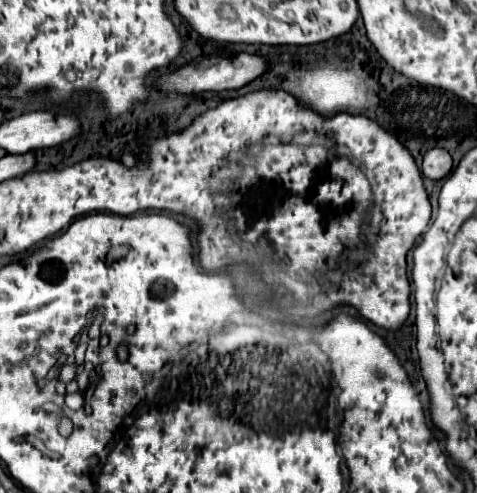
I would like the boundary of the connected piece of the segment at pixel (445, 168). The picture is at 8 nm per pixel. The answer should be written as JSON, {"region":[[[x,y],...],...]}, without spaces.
{"region":[[[432,148],[424,156],[422,172],[432,180],[442,180],[452,170],[452,156],[444,148]]]}

